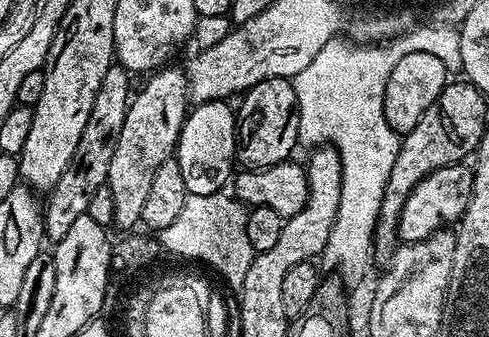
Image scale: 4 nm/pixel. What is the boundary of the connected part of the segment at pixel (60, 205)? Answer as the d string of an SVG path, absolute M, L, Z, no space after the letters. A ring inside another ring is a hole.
M114 63L109 66L107 75L103 75L103 83L99 83L99 91L95 95L95 103L91 103L91 115L87 119L87 127L83 127L83 135L79 139L79 147L75 147L75 155L71 155L71 163L67 167L67 171L63 171L63 175L59 175L59 183L55 183L55 187L48 190L47 197L49 197L49 202L46 200L43 205L45 236L50 242L56 243L61 241L63 239L63 235L67 235L67 227L71 227L71 223L75 223L75 219L86 216L87 203L91 203L91 195L95 195L95 191L99 187L106 185L108 182L109 172L111 171L111 155L115 155L115 143L119 143L119 131L123 131L123 119L129 110L129 103L131 100L131 88L129 89L129 81L131 81L131 74L125 70L122 65Z

